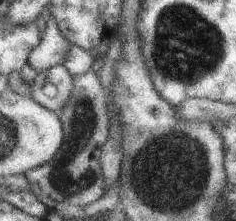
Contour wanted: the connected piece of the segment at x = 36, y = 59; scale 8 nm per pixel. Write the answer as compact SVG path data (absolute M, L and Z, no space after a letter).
M49 17L43 36L28 53L25 64L39 73L52 65L59 64L66 54L68 45L68 41L61 35L55 22Z

